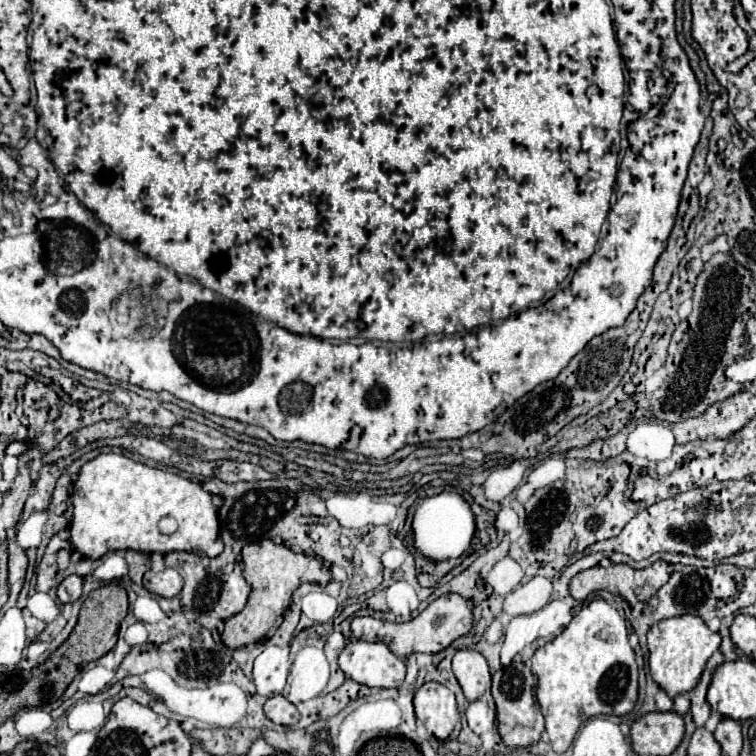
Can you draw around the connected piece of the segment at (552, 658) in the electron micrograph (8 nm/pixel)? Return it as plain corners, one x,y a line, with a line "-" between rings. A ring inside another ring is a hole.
605,600
583,606
569,626
551,642
537,648
531,658
537,676
535,696
545,716
545,730
555,752
563,754
579,726
591,716
625,716
637,702
637,664
627,640
627,624

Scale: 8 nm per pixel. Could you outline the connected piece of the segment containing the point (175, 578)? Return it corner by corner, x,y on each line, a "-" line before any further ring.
165,568
161,572
145,572
143,576
143,586
157,594
157,596
163,596
163,598
173,598
181,592
183,588
183,578
181,574
175,570
175,568

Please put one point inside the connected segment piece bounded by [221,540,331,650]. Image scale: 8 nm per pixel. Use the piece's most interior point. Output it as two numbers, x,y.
274,572

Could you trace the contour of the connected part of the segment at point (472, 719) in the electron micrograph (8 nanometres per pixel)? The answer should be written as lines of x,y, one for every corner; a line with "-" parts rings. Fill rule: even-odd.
475,700
467,708
467,722
475,734
485,734
495,726
495,712
483,700

